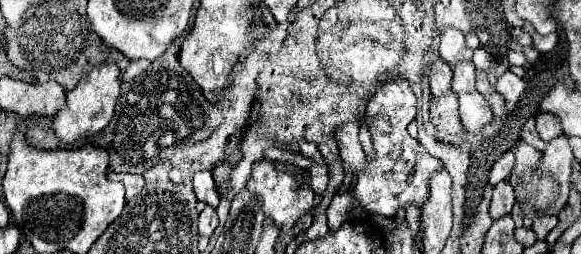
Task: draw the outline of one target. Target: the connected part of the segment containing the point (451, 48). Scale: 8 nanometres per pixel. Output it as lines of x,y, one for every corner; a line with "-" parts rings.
446,25
441,30
439,46
440,56
452,68
455,68
467,57
465,39
466,34
453,26

